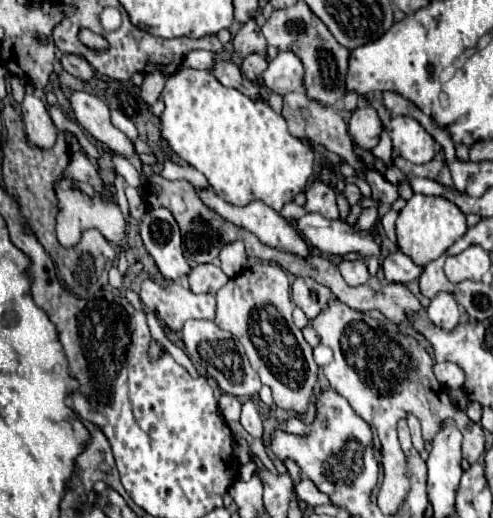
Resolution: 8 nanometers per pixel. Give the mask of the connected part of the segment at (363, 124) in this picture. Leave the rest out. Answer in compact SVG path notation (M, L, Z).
M372 106L356 108L348 122L348 132L350 132L354 144L358 144L362 148L374 148L378 144L380 132L382 132L382 122L380 122L376 110Z

